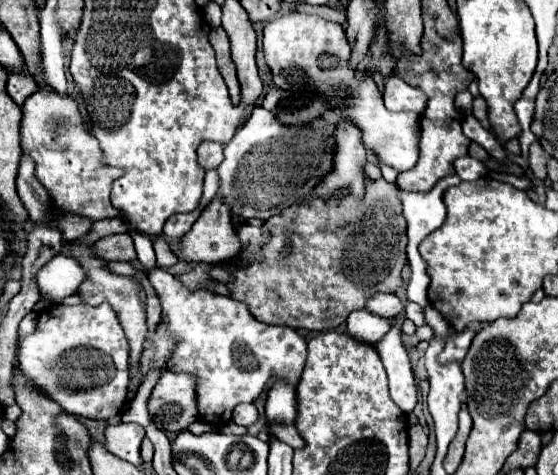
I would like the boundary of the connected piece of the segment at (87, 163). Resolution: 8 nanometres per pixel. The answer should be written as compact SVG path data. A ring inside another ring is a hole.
M37 89L21 107L21 151L35 161L35 177L47 189L55 215L75 213L91 221L117 217L119 209L111 205L109 193L123 169L103 163L99 141L91 135L71 95L61 95L55 89Z

